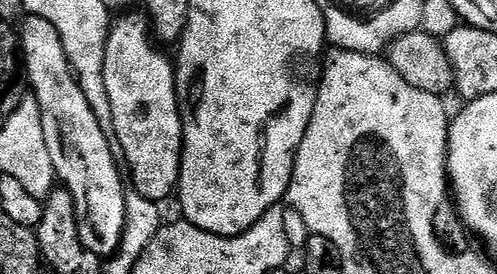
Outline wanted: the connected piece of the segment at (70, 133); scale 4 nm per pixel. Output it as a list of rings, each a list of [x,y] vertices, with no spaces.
[[[28,16],[22,28],[22,52],[26,57],[26,76],[36,87],[34,99],[41,107],[42,134],[50,162],[54,162],[57,181],[76,203],[78,234],[85,253],[101,258],[114,256],[120,248],[126,222],[125,177],[121,165],[114,162],[106,134],[86,102],[86,94],[73,80],[72,68],[64,59],[58,30],[46,18]]]

